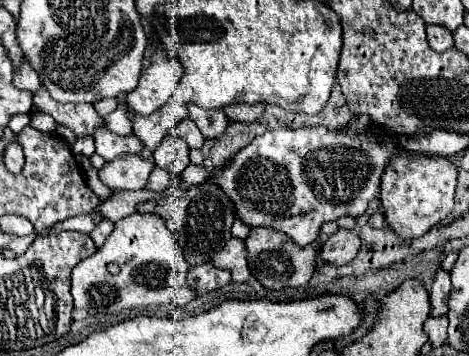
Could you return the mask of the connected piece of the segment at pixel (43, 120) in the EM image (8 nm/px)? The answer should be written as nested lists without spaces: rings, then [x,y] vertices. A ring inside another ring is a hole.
[[[34,113],[34,115],[32,115],[30,125],[32,125],[36,131],[46,133],[46,135],[56,131],[56,121],[54,121],[54,119],[52,119],[48,113]]]

